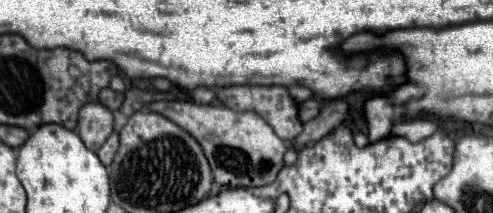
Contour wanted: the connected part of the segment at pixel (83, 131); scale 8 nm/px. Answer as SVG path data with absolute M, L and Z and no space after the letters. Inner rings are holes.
M92 102L80 108L78 116L78 134L86 148L98 152L98 148L112 134L112 112L100 102Z

